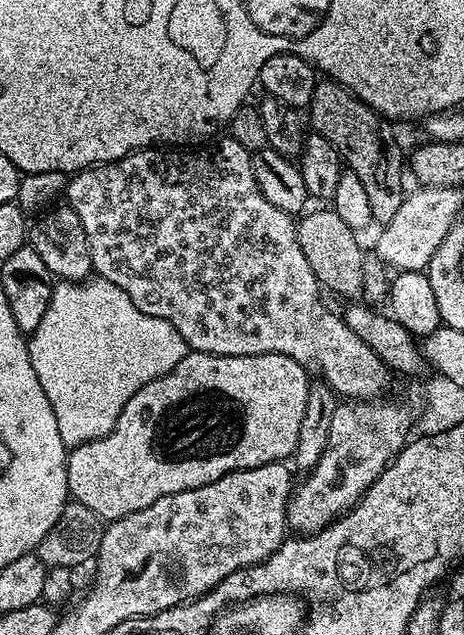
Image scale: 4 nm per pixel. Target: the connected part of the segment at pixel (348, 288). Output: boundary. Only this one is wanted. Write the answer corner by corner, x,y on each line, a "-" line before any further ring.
334,210
328,212
312,212
299,217
296,233
298,246
302,246
302,254
306,254
306,262
310,262
310,270
314,270
316,281
321,289
337,292
345,296
345,301
352,302
361,295
363,286
363,259
360,244
355,240
354,229
346,226
342,218

